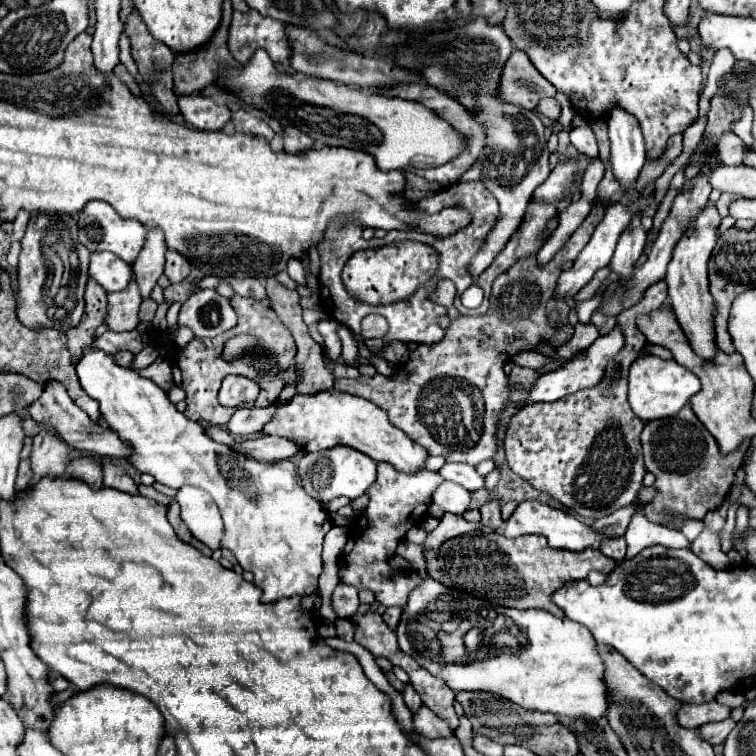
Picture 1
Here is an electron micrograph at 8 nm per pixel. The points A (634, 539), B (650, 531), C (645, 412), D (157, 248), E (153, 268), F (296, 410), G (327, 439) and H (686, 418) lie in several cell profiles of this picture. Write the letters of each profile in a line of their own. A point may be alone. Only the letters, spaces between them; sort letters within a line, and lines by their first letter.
A B
C
D E
F G
H

